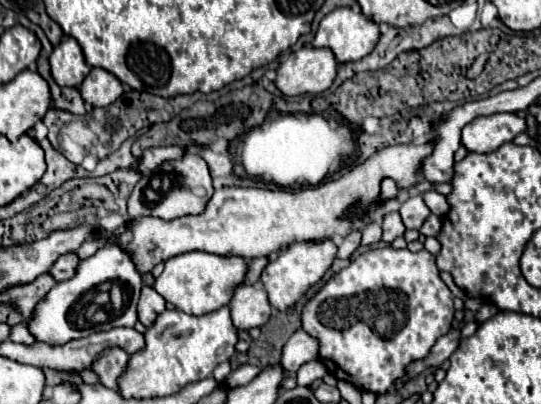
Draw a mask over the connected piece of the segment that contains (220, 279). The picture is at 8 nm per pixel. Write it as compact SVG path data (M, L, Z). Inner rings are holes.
M188 251L186 255L176 255L164 263L162 275L156 279L156 293L162 295L176 309L190 315L206 315L230 303L236 287L240 287L246 279L250 267L250 259L246 257L224 257L210 255L206 251Z

